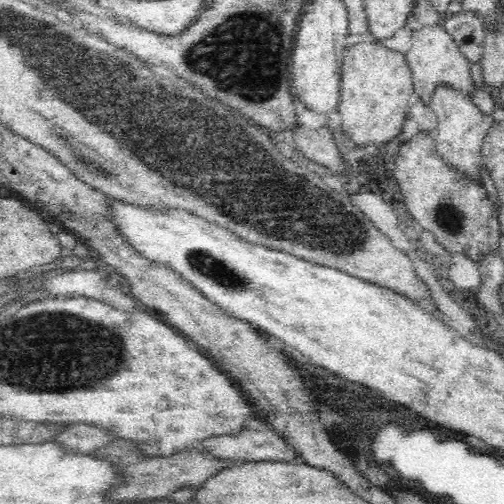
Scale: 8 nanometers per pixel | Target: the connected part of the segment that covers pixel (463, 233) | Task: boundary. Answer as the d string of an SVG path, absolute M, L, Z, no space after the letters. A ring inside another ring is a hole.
M419 131L410 140L405 141L400 146L392 172L404 196L407 212L412 216L416 226L420 230L427 230L435 234L438 244L444 245L447 251L462 252L477 263L484 256L498 254L501 236L499 211L494 209L492 200L488 197L483 185L459 174L454 167L450 167L448 163L442 161L442 157L437 154L435 138L431 134Z

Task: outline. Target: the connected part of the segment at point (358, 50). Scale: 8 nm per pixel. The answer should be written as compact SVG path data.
M380 40L350 45L343 53L340 100L337 109L343 121L343 133L356 144L357 148L368 146L370 143L376 143L381 147L401 134L403 124L410 113L408 99L415 92L410 65L404 55L384 47Z

